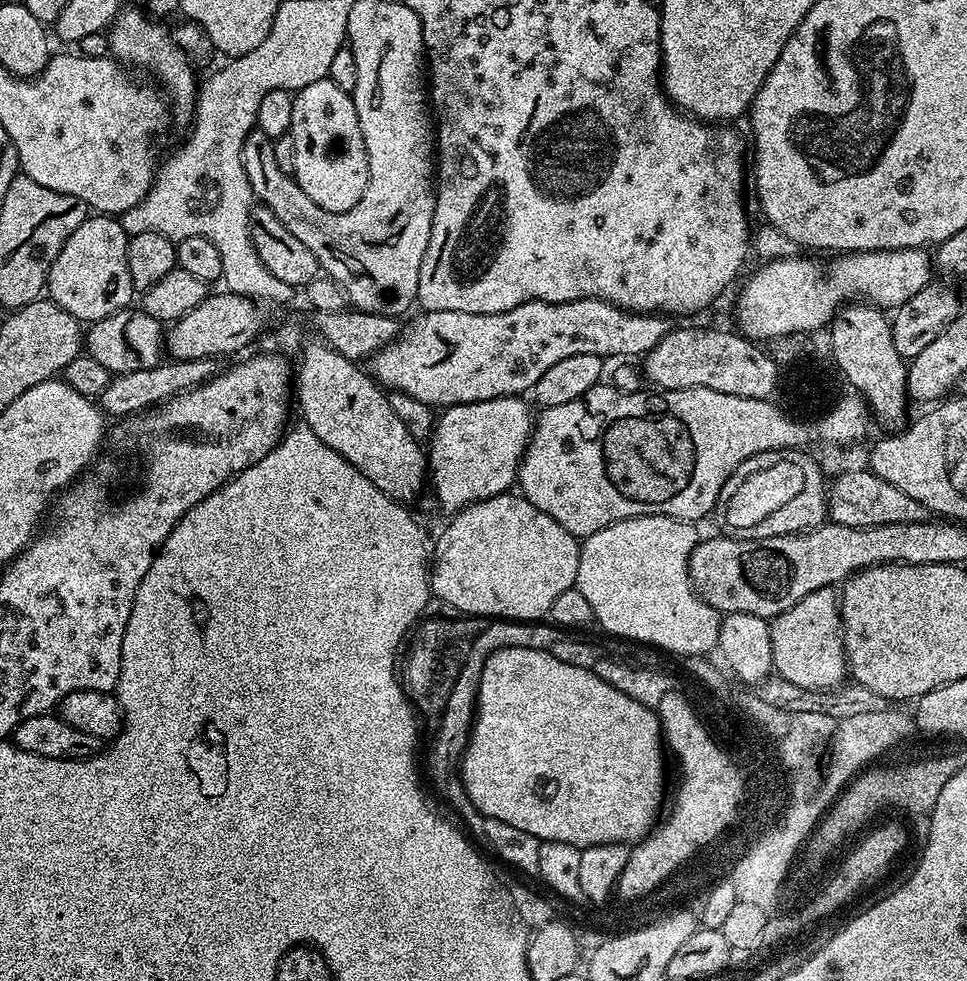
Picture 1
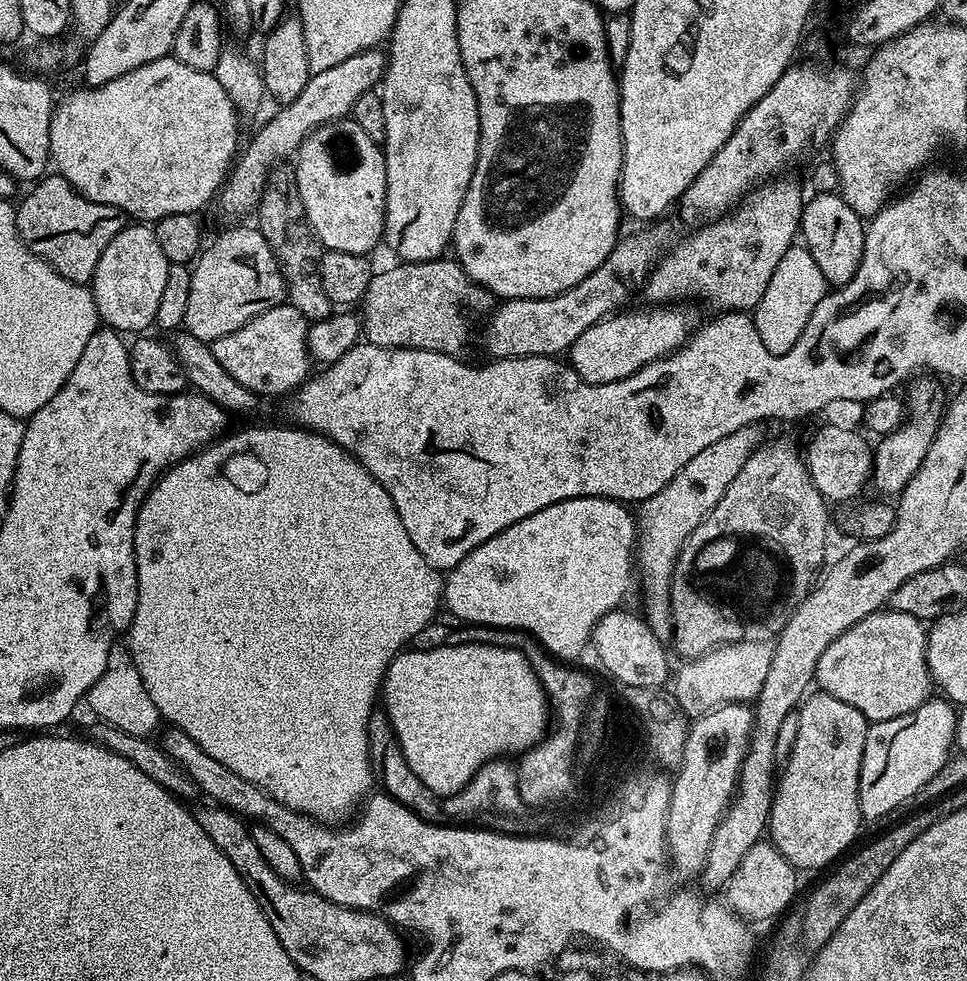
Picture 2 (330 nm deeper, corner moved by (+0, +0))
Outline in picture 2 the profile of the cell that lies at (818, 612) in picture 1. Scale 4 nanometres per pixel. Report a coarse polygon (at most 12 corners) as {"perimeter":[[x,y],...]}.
{"perimeter":[[875,612],[822,650],[815,683],[869,722],[930,696],[925,625]]}

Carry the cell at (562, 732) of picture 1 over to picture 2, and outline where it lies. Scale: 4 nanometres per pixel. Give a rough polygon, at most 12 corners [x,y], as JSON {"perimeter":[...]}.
{"perimeter":[[402,650],[382,685],[437,798],[527,752],[549,701],[519,650]]}

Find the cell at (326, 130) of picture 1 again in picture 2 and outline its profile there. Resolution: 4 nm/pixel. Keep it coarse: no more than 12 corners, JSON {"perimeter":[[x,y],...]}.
{"perimeter":[[358,122],[315,128],[296,194],[330,252],[384,235],[384,149]]}

